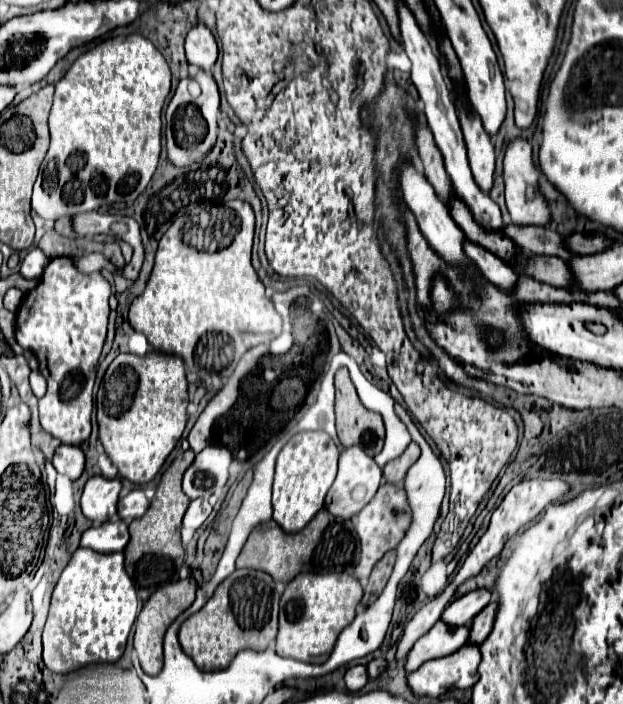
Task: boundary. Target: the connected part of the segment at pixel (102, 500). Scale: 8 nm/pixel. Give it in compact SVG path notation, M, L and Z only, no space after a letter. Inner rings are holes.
M92 476L86 482L80 500L84 516L94 524L102 524L110 520L116 512L120 490L122 490L122 482L118 478L108 480L102 476Z

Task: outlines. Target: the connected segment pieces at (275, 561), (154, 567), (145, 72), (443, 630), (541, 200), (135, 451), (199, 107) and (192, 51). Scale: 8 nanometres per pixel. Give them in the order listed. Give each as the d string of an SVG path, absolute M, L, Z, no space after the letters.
M322 508L314 516L314 520L310 520L306 530L300 530L296 534L284 532L274 520L256 526L236 560L236 568L262 570L270 574L276 582L288 584L300 572L316 572L316 574L348 572L352 574L354 564L356 564L356 552L358 552L358 536L354 532L352 522L336 518L328 510Z
M192 450L178 454L176 460L162 474L162 480L156 488L156 496L150 502L148 512L140 520L130 522L130 544L124 550L126 572L132 578L138 590L138 596L142 600L148 600L148 596L156 592L160 586L166 586L178 580L176 574L180 572L180 566L184 560L184 546L180 542L180 526L182 526L182 516L190 504L188 496L182 492L182 476L192 462L194 462Z
M140 34L106 38L80 54L64 78L56 82L54 106L50 112L52 142L34 184L32 210L46 220L58 220L78 212L98 210L104 202L132 204L144 192L158 166L162 106L170 94L170 86L172 74L168 62L156 46Z
M436 622L430 632L426 632L422 638L416 640L414 648L406 656L404 670L410 674L428 660L454 654L458 648L466 644L466 636L468 636L468 626L450 628L450 626L442 626L440 622Z
M518 138L514 140L504 158L504 182L506 182L506 206L516 226L548 226L552 222L552 214L544 194L538 190L538 168L532 160L532 146Z
M148 352L144 356L136 354L118 354L112 364L108 366L102 382L102 390L96 396L96 418L98 418L98 434L102 446L118 468L122 478L128 478L134 484L150 482L162 464L166 462L168 454L174 450L176 442L180 440L186 428L186 406L188 406L188 390L186 390L186 374L184 362L180 356L164 354L164 352Z
M208 74L208 78L196 78L202 80L202 94L200 96L192 96L188 86L190 86L190 78L182 80L166 108L166 146L168 146L168 158L174 166L186 166L192 164L194 160L200 160L202 156L206 156L206 152L210 152L210 148L214 148L216 144L216 132L218 132L218 108L220 108L220 94L218 94L218 86L214 76Z
M196 22L186 36L186 58L190 64L200 66L202 70L210 72L218 58L218 44L210 28L202 22Z

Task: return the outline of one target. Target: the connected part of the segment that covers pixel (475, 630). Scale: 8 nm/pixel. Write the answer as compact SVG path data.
M490 602L472 622L470 626L470 636L468 636L468 644L482 644L482 640L486 640L486 636L490 634L490 628L494 624L494 608L496 602Z

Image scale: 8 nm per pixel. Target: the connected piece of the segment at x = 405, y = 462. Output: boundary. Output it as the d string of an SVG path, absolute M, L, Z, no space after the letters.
M412 442L412 444L404 450L402 456L398 456L396 460L392 460L392 462L388 462L388 464L384 466L384 478L386 478L388 482L394 482L394 484L402 482L404 476L406 476L406 472L408 472L408 468L418 460L418 456L420 456L420 446L418 446L416 442Z

